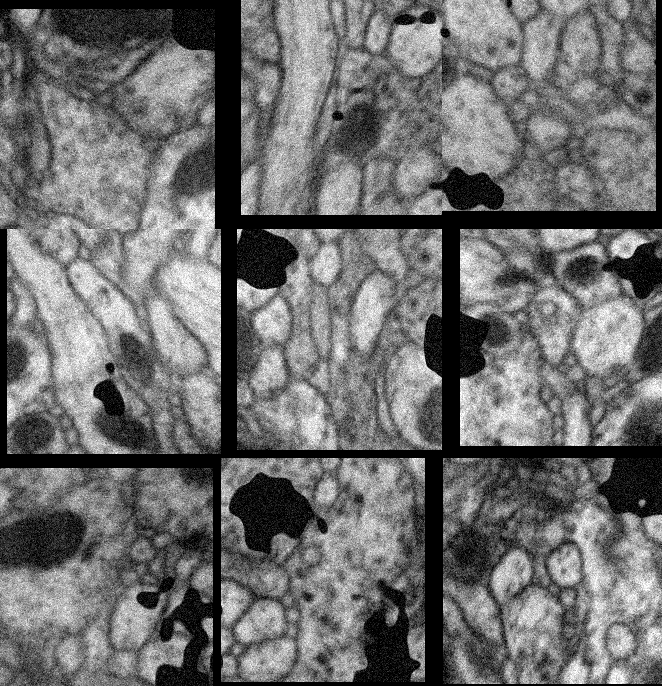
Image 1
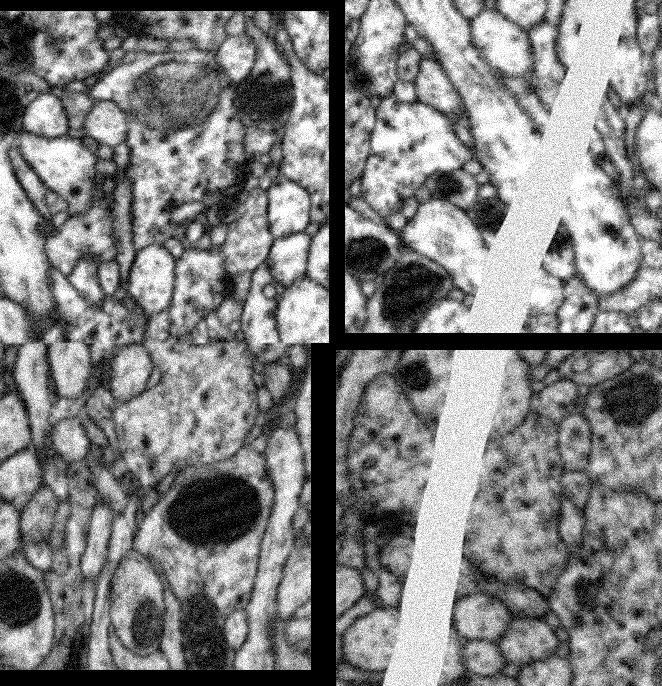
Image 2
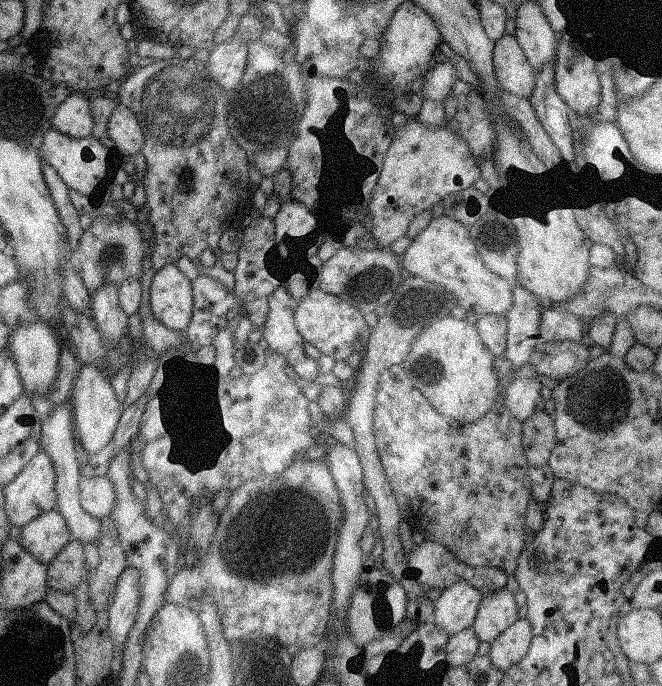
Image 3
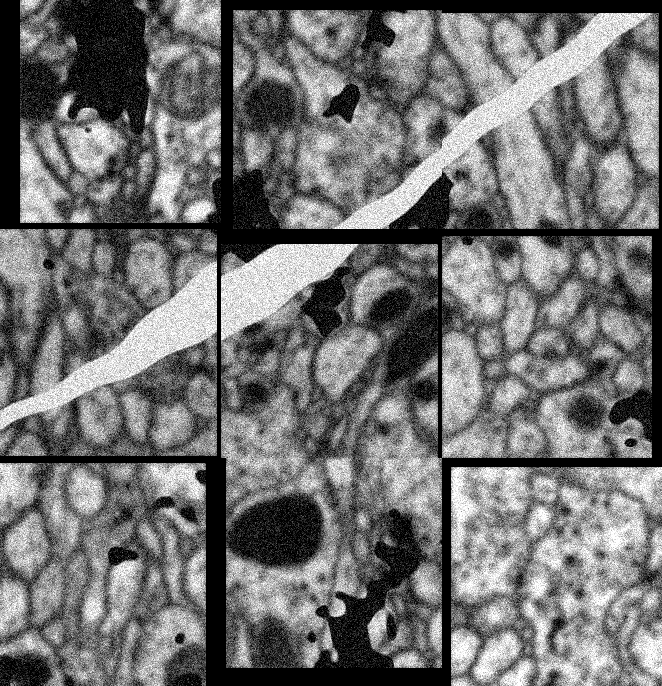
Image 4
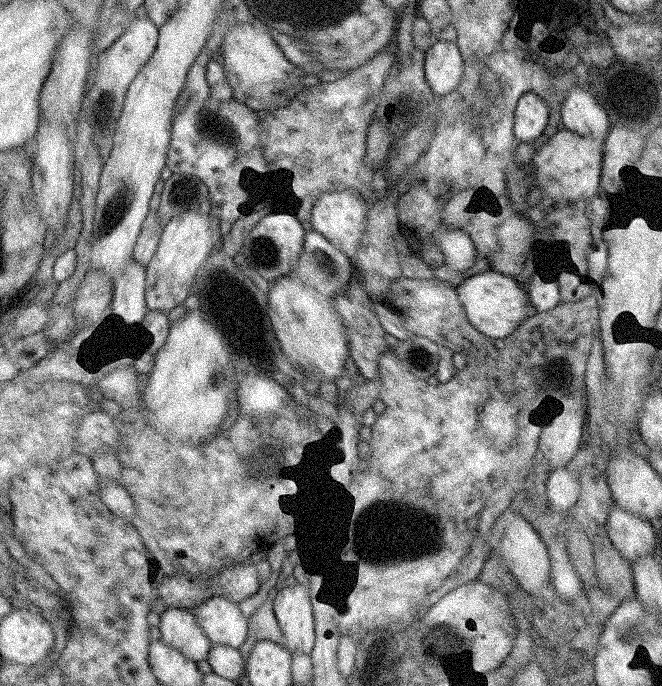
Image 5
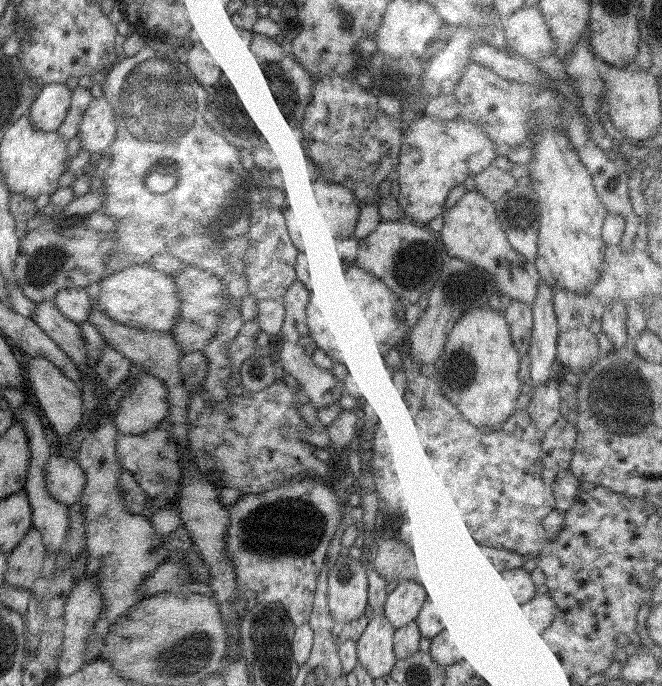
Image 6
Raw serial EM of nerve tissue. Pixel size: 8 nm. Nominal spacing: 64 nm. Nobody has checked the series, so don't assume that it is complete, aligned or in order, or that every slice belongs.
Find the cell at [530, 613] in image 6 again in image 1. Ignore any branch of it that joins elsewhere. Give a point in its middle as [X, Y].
[262, 664]

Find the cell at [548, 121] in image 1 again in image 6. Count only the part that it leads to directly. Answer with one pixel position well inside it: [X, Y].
[543, 408]

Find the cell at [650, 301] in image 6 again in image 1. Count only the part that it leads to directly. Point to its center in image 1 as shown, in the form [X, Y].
[637, 55]

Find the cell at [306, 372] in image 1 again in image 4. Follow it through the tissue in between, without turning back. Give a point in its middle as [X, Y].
[46, 599]

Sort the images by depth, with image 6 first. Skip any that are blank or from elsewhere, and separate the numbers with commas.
6, 3, 2, 4, 5, 1

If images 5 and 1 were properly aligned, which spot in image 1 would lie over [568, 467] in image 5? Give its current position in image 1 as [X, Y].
[319, 241]

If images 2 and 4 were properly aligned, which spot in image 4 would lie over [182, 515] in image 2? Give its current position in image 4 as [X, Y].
[246, 535]

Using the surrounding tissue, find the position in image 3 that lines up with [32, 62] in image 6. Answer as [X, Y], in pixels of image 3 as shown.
[49, 77]

